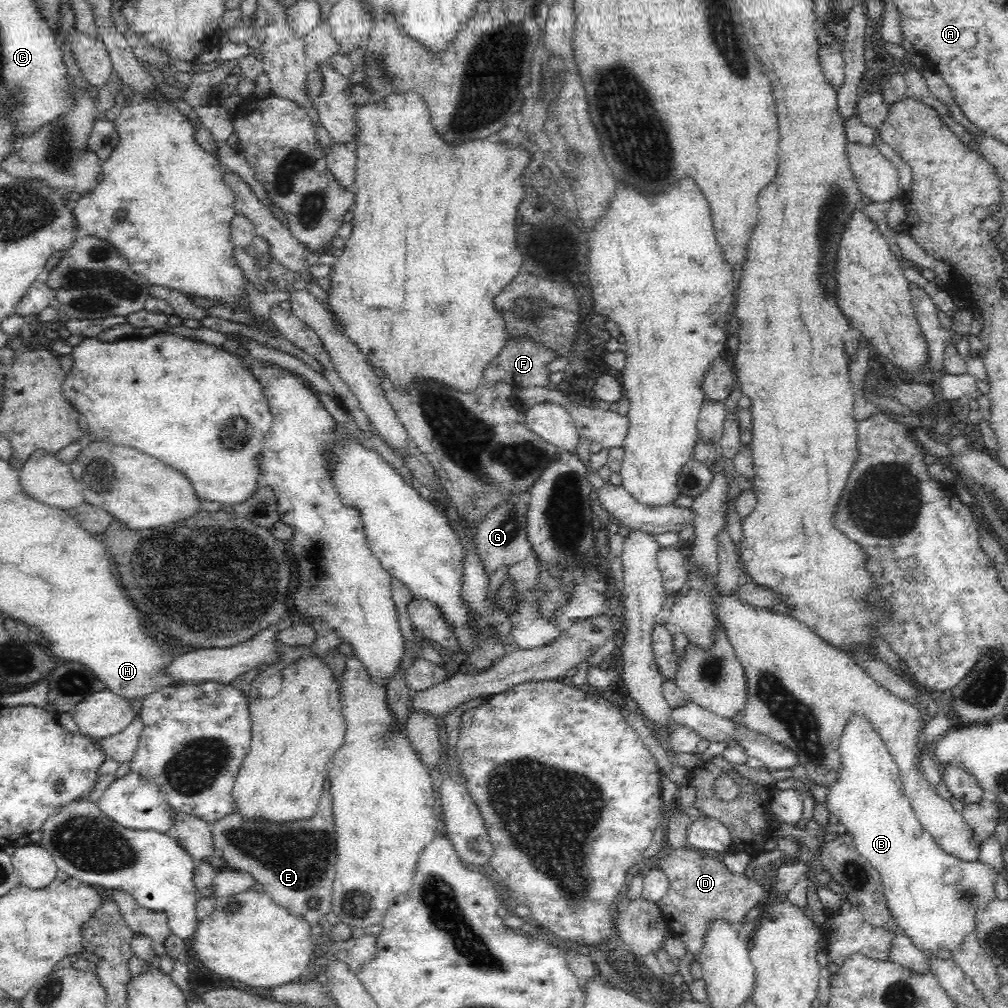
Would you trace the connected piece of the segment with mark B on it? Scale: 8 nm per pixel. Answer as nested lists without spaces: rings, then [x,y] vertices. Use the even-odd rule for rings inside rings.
[[[854,713],[848,720],[840,740],[839,758],[839,776],[829,788],[823,804],[827,806],[830,814],[840,818],[839,822],[842,822],[847,832],[853,836],[855,849],[878,871],[886,907],[898,925],[897,934],[908,937],[912,945],[924,951],[924,954],[938,954],[941,950],[948,950],[952,954],[960,951],[968,932],[975,933],[975,916],[996,898],[998,870],[981,860],[964,862],[945,853],[935,843],[933,836],[920,824],[911,802],[905,795],[895,760],[866,717]]]

